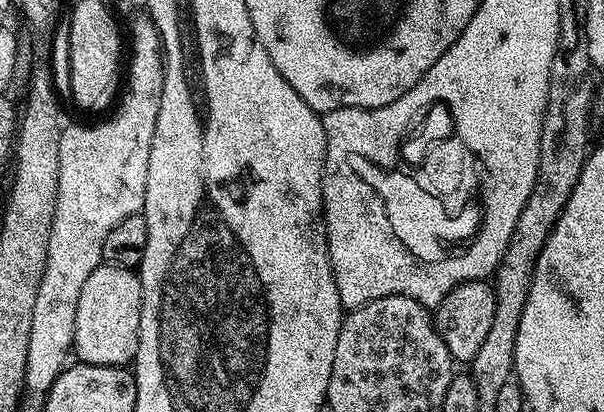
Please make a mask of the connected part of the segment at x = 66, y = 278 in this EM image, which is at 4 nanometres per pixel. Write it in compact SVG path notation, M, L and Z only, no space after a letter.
M143 17L131 27L125 90L117 103L119 112L96 127L71 127L68 131L66 128L59 137L59 188L55 194L47 264L37 289L33 329L29 333L25 378L28 396L46 396L55 378L65 370L67 354L72 354L75 342L77 297L81 297L81 285L85 285L89 273L103 263L105 237L109 237L113 225L142 212L149 149L153 145L162 92L163 42L155 22Z

